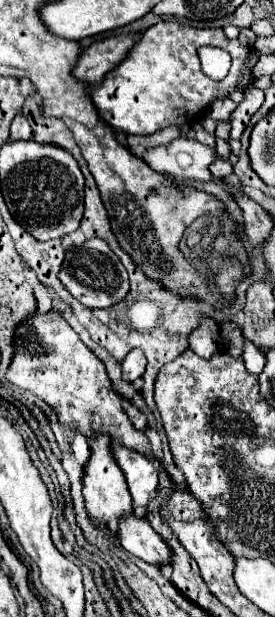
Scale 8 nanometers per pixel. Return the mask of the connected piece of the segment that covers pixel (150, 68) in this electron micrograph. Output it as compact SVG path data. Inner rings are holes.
M160 21L140 35L128 57L114 67L100 85L90 89L90 99L100 119L114 131L126 135L154 135L164 127L188 123L192 117L204 113L212 101L234 91L248 55L250 51L242 49L238 39L226 39L222 29L194 29L178 21ZM202 45L220 47L232 55L232 67L222 81L212 81L202 73L196 53Z

